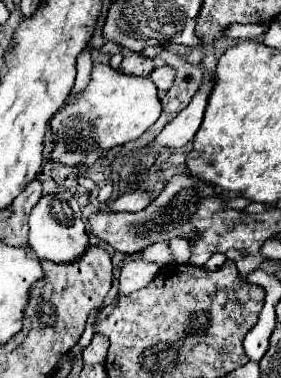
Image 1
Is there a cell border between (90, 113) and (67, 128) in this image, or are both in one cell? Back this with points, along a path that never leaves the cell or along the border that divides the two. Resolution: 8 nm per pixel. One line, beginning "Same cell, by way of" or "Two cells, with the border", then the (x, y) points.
Same cell, by way of (78, 124)

